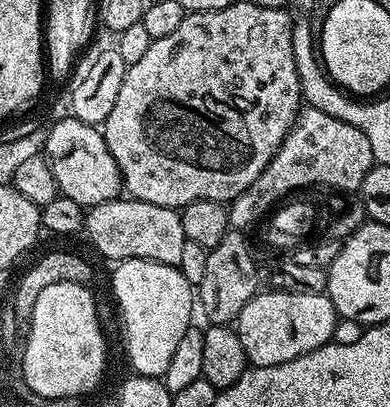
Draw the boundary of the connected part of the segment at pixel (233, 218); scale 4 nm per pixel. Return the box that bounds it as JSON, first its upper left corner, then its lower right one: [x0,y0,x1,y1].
[228,106,374,229]

